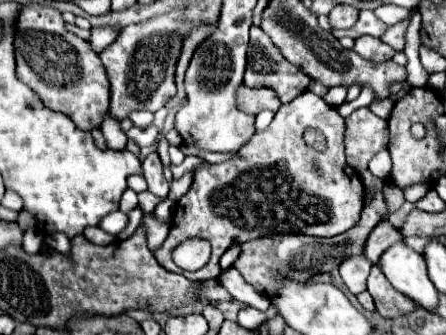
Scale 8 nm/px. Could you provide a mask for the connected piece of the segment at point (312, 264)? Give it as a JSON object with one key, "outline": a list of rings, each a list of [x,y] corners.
{"outline":[[[369,171],[361,173],[361,181],[365,183],[365,187],[369,189],[369,193],[373,195],[369,199],[369,203],[365,205],[363,213],[361,213],[361,221],[351,227],[349,231],[335,235],[335,237],[309,237],[309,235],[279,235],[279,237],[259,237],[255,241],[243,243],[241,245],[241,255],[235,261],[235,269],[243,275],[243,279],[253,285],[261,295],[265,297],[275,297],[281,281],[279,275],[285,275],[289,281],[295,281],[299,285],[307,283],[313,275],[317,273],[331,273],[333,269],[337,269],[345,257],[351,255],[365,255],[365,243],[369,233],[375,229],[377,223],[383,221],[383,217],[389,213],[387,209],[387,201],[383,197],[383,185],[385,181],[371,175]]]}

